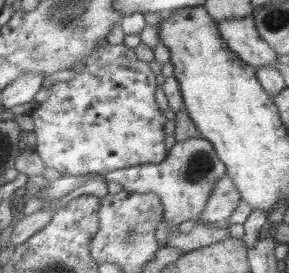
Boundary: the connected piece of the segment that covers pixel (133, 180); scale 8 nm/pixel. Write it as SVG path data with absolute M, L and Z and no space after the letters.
M192 137L175 142L159 163L116 169L102 176L106 182L119 183L125 191L154 193L162 207L162 220L159 225L178 226L182 221L200 219L207 198L224 174L224 163L216 156L212 144L202 137Z

